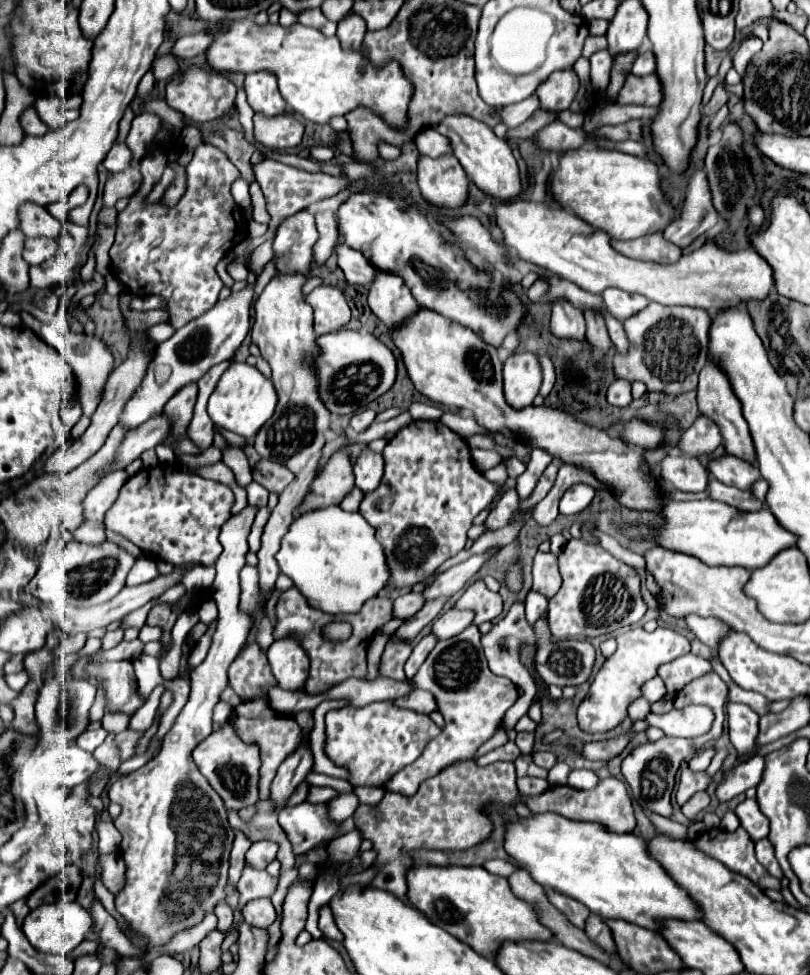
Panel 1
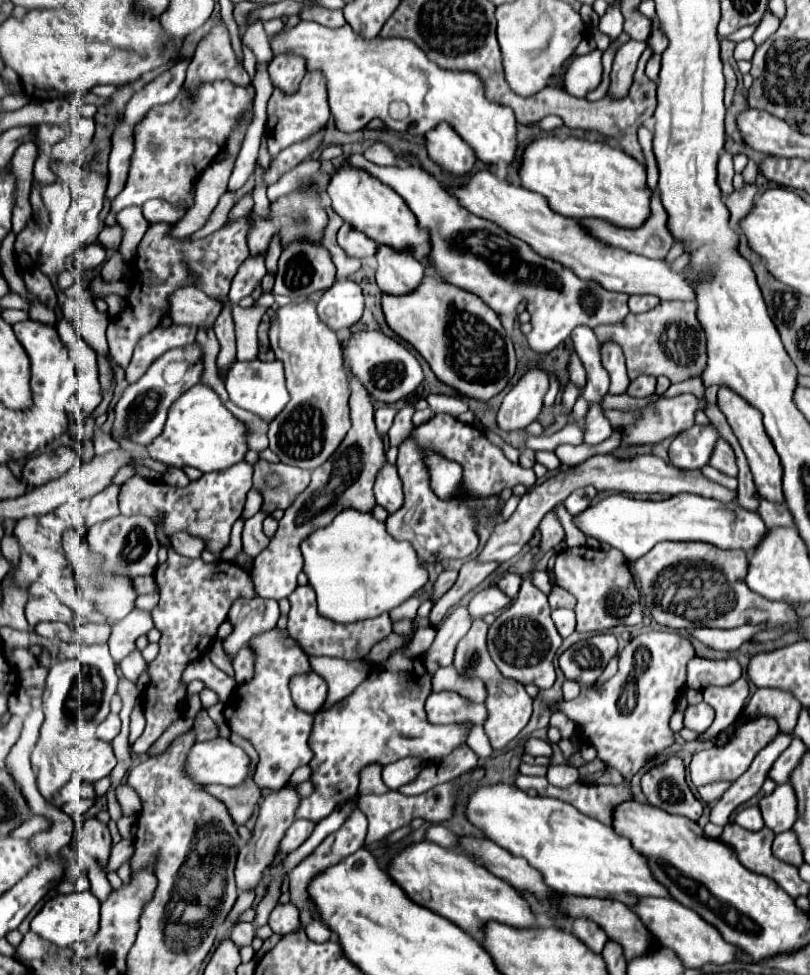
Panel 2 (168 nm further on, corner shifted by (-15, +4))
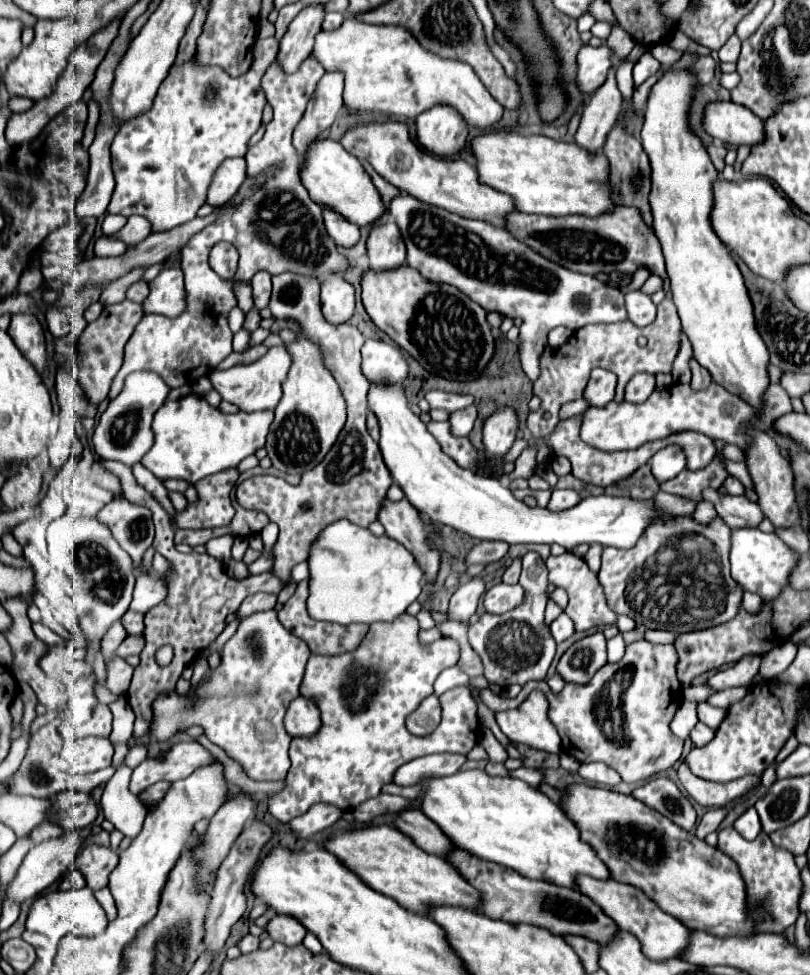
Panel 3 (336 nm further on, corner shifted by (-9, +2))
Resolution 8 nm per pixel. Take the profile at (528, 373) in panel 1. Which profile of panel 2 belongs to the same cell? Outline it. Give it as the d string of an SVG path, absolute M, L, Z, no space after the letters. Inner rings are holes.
M537 368L529 370L503 398L497 412L497 426L505 432L523 430L537 420L543 396L549 390L549 376Z

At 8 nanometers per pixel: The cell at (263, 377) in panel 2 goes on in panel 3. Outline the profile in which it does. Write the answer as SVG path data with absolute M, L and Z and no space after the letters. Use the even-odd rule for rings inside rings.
M283 346L269 348L269 354L259 358L253 364L233 366L229 370L215 370L211 374L211 382L223 400L235 404L239 410L257 412L257 410L273 410L281 400L281 382L285 380L291 366L291 356Z

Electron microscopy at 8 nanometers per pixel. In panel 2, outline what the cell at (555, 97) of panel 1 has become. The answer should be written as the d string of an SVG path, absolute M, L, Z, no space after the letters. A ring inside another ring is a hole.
M593 50L585 56L577 56L567 74L565 74L565 90L575 98L585 98L591 90L601 84L603 66L601 66L601 50Z

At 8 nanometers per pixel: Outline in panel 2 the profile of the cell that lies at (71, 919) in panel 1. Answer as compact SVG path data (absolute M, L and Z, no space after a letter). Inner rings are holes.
M89 890L73 894L57 894L51 900L47 900L41 912L31 920L31 930L59 948L73 946L75 942L87 942L99 930L99 906L101 902Z

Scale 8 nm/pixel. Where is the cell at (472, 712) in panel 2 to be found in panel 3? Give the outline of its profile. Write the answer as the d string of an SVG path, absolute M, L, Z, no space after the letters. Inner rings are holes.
M435 694L427 696L421 706L407 718L407 730L417 736L431 734L441 722L441 704Z

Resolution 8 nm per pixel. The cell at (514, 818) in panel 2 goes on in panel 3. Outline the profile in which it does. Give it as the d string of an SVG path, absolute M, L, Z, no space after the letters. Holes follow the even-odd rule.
M465 770L443 778L431 778L421 804L423 814L427 814L461 850L467 850L483 860L513 868L521 872L521 876L529 876L531 880L549 880L551 884L561 884L565 888L577 888L573 884L573 876L593 876L597 880L611 880L609 868L605 868L603 860L599 860L597 852L583 844L579 828L573 820L561 812L557 804L553 804L539 788L529 786L523 780L515 778L491 778L483 770Z

